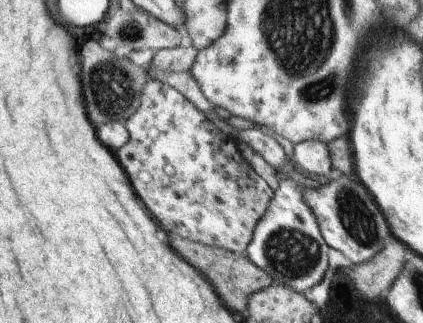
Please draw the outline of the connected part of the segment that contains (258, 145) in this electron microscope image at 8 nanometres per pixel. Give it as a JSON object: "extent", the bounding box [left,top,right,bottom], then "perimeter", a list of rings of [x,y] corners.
{"extent":[238,128,288,171],"perimeter":[[[248,128],[238,131],[238,142],[246,143],[276,171],[288,160],[284,148],[276,138],[262,132],[260,128]]]}

